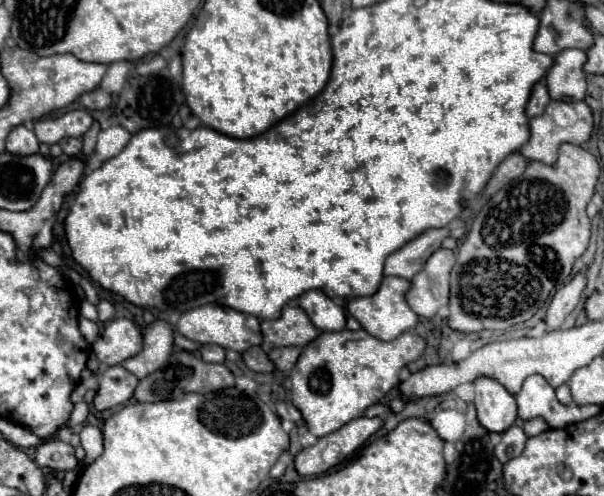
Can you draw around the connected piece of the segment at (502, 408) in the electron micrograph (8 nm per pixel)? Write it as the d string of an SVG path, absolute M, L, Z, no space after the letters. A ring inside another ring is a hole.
M478 377L474 381L474 405L478 411L478 421L492 433L506 431L516 419L516 401L492 377Z

